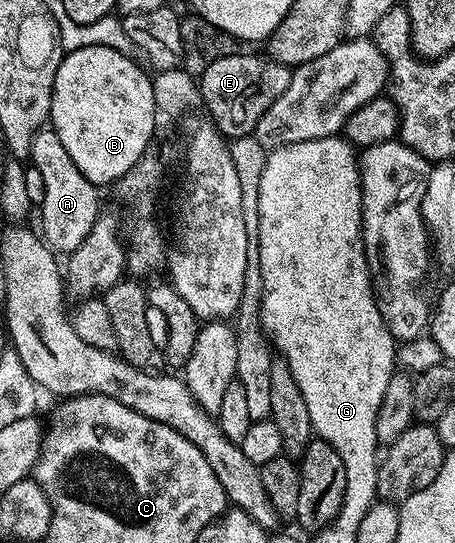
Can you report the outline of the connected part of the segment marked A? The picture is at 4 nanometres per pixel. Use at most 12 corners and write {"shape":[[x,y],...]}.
{"shape":[[50,126],[30,163],[45,181],[42,239],[69,254],[101,211],[77,170]]}

